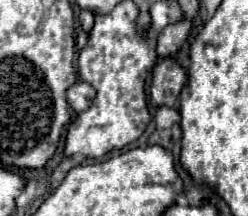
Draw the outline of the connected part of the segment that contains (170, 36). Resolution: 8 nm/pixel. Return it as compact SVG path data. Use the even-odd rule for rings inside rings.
M178 21L178 23L164 27L162 33L158 35L158 55L170 57L170 55L178 53L184 39L188 37L188 33L190 33L190 21Z

